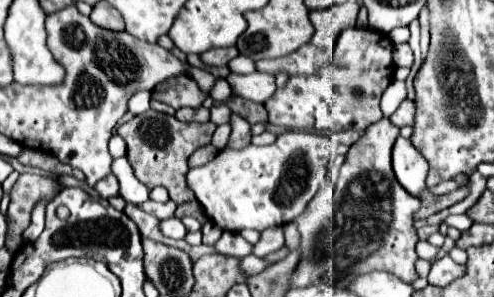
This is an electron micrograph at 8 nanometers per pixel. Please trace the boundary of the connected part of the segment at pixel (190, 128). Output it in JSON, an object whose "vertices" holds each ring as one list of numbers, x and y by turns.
{"vertices":[[149,109,143,115,135,115,131,121,121,125,117,133,127,143,127,159,131,161,137,179,149,189,163,185,167,187,169,197,175,203,185,203,185,201,195,199,191,189,187,189,187,171,189,171,187,159,195,149,211,143,211,135,215,129,217,125,211,121,209,123,183,123,183,121,177,121,175,117]]}

